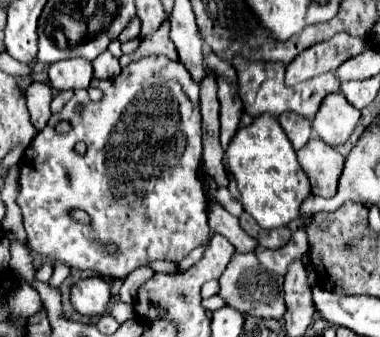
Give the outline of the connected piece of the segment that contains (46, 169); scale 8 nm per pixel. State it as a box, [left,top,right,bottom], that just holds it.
[16,56,208,278]

